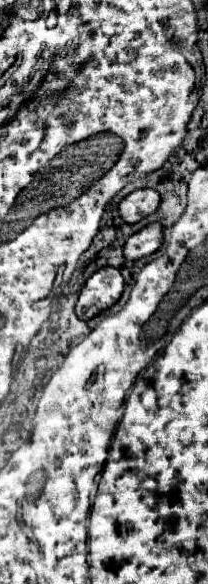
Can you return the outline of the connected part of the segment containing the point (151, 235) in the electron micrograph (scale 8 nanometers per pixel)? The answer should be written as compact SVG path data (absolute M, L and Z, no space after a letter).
M150 223L144 229L140 229L138 233L134 233L126 245L124 245L124 257L126 259L140 259L146 255L152 255L154 251L160 249L162 245L162 225L160 223Z

